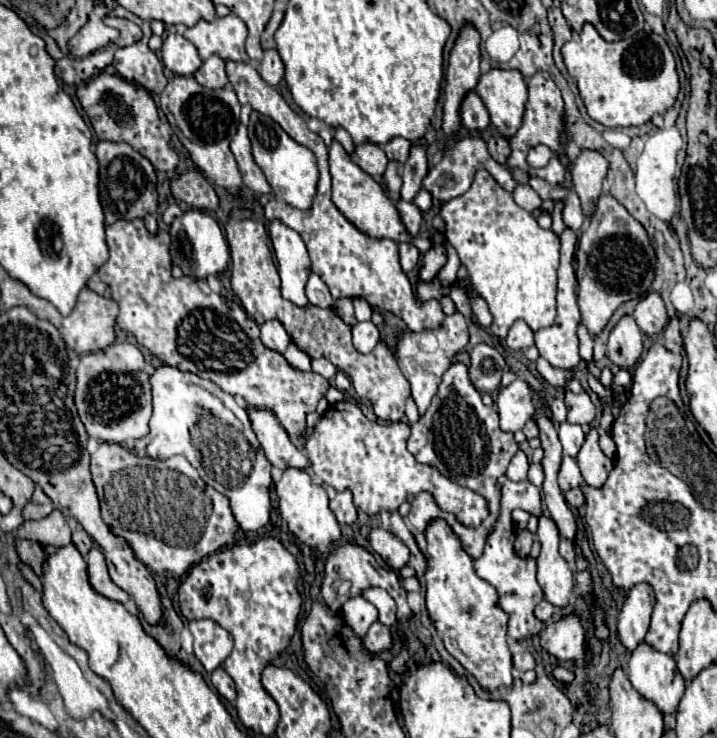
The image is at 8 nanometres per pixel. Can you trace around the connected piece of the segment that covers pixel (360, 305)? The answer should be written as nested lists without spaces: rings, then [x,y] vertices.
[[[355,298],[353,304],[355,304],[355,318],[357,318],[359,322],[371,320],[371,306],[369,306],[367,302],[363,302],[363,298]]]

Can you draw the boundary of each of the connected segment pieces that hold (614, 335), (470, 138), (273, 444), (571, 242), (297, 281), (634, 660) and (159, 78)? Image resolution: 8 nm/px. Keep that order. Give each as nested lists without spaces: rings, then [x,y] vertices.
[[[625,316],[611,332],[609,344],[607,344],[607,356],[617,368],[629,370],[637,364],[639,356],[643,352],[643,336],[639,326],[635,326],[635,320],[631,316]]]
[[[467,132],[467,134],[463,134],[463,138],[459,138],[459,142],[455,142],[455,146],[451,146],[451,150],[447,150],[447,146],[445,146],[445,150],[443,150],[443,160],[441,160],[433,170],[429,170],[427,178],[424,178],[422,181],[422,187],[427,188],[427,190],[431,192],[431,196],[437,198],[437,200],[453,200],[453,198],[465,194],[465,192],[471,188],[477,170],[487,170],[487,172],[495,178],[495,182],[497,182],[501,188],[505,188],[507,192],[513,192],[513,188],[517,186],[517,182],[513,180],[509,168],[503,168],[501,164],[497,164],[497,162],[489,156],[487,146],[485,146],[485,142],[481,140],[481,136]]]
[[[249,410],[249,418],[257,440],[261,442],[261,448],[273,466],[279,470],[309,468],[309,458],[291,444],[283,426],[275,422],[275,414],[267,414],[267,410]]]
[[[565,228],[565,232],[559,236],[561,238],[561,266],[559,266],[559,290],[557,290],[557,320],[551,328],[543,328],[535,332],[535,346],[539,350],[539,356],[545,358],[553,368],[563,368],[563,370],[575,370],[579,366],[581,356],[579,356],[579,336],[577,336],[577,326],[579,326],[579,306],[577,306],[577,294],[575,294],[575,272],[573,272],[573,254],[575,254],[575,242],[577,236],[573,230]]]
[[[271,220],[269,236],[279,262],[277,268],[281,276],[281,294],[285,300],[297,304],[299,308],[305,308],[307,296],[303,286],[311,270],[305,242],[295,230],[285,226],[281,220]]]
[[[643,642],[643,644],[637,646],[637,650],[629,658],[627,676],[629,676],[631,686],[645,700],[653,702],[655,708],[661,714],[673,714],[673,712],[677,712],[679,700],[683,698],[683,692],[685,692],[685,682],[683,682],[683,678],[679,678],[679,670],[675,670],[675,660],[673,658],[667,658],[667,654],[659,654],[657,650],[651,650],[651,646],[647,646]]]
[[[115,6],[113,10],[117,12],[115,16],[127,18],[127,20],[135,22],[143,30],[143,38],[137,44],[133,44],[129,48],[121,48],[121,50],[115,52],[115,60],[113,60],[115,70],[125,80],[129,80],[133,84],[139,84],[139,86],[143,86],[145,90],[149,90],[153,94],[161,94],[165,84],[167,84],[167,78],[163,74],[161,60],[147,46],[147,40],[151,38],[149,22],[141,20],[139,16],[131,14],[129,10],[123,10],[121,6]]]

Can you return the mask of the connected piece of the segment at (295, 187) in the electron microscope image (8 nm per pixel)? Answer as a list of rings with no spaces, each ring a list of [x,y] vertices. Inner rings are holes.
[[[251,112],[249,120],[249,138],[253,144],[253,158],[257,166],[263,170],[273,194],[285,200],[293,208],[309,210],[319,182],[317,162],[311,150],[297,144],[277,122],[271,122],[271,118],[255,112]]]

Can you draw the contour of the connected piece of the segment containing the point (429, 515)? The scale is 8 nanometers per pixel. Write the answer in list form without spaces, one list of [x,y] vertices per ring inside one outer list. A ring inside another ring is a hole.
[[[461,362],[451,364],[451,370],[447,370],[447,374],[443,376],[443,382],[439,384],[439,392],[437,392],[435,400],[431,402],[431,408],[427,410],[427,414],[421,416],[421,420],[417,424],[411,424],[411,438],[409,438],[407,446],[417,462],[435,466],[441,474],[445,474],[453,482],[463,484],[487,498],[489,516],[483,522],[483,526],[479,526],[479,530],[467,530],[467,526],[459,526],[459,522],[455,522],[455,518],[451,518],[451,514],[443,514],[443,510],[439,510],[435,506],[435,502],[431,502],[429,494],[419,494],[419,498],[415,498],[415,502],[411,502],[411,512],[409,512],[409,524],[415,530],[415,536],[421,544],[425,540],[425,530],[431,524],[431,520],[445,518],[447,524],[451,526],[453,534],[461,540],[463,550],[473,560],[477,560],[483,554],[487,536],[491,534],[495,520],[499,518],[501,488],[499,488],[497,480],[505,474],[505,470],[507,470],[511,458],[517,454],[519,446],[517,446],[513,434],[503,434],[499,430],[499,414],[495,414],[493,406],[489,408],[481,402],[481,394],[471,384],[465,364],[461,364]]]

